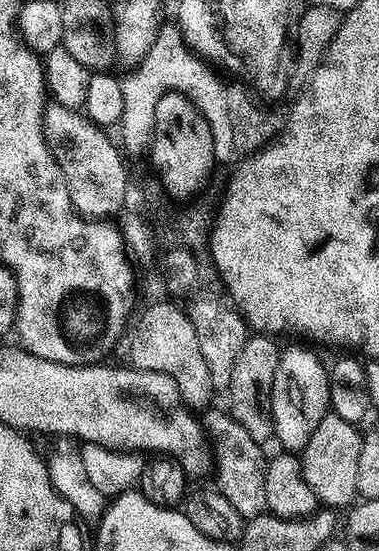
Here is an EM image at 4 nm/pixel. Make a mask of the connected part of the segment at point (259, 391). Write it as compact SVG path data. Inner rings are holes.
M253 335L246 340L243 351L235 358L235 368L231 370L231 383L227 390L229 405L227 412L236 419L239 427L259 443L273 437L273 412L271 411L271 391L275 383L275 371L281 358L281 349L269 335Z

